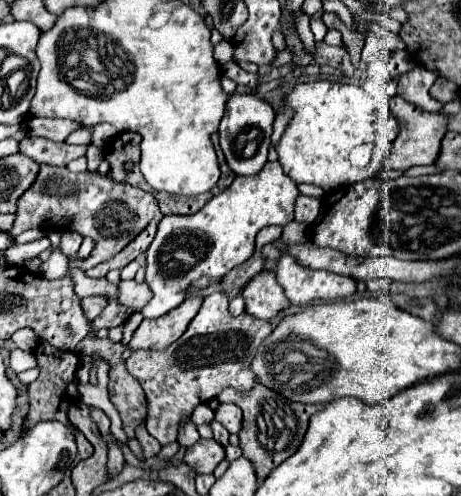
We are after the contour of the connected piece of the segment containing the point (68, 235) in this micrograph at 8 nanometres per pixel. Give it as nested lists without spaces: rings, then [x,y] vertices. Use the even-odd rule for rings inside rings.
[[[65,232],[61,238],[61,250],[67,256],[73,256],[73,254],[77,254],[81,242],[83,242],[83,236],[79,236],[77,232]]]

